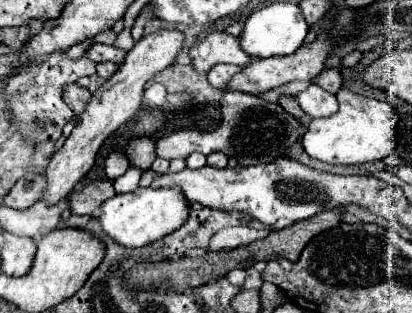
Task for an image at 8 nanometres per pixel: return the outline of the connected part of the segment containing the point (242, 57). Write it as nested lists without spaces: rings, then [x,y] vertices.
[[[213,31],[203,41],[197,41],[191,47],[191,61],[199,73],[207,73],[217,63],[231,63],[245,67],[251,63],[251,55],[243,51],[239,37],[233,37],[225,31]]]

